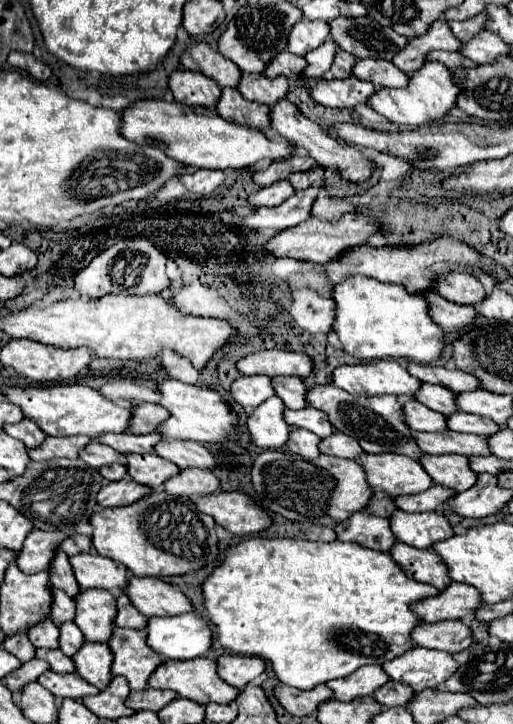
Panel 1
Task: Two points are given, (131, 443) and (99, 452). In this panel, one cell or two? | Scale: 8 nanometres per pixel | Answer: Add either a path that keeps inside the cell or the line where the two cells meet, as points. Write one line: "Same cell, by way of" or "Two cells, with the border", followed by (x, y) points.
Two cells, with the border (96, 440), (98, 442), (106, 443), (115, 451), (118, 451), (119, 453), (122, 453), (126, 456)

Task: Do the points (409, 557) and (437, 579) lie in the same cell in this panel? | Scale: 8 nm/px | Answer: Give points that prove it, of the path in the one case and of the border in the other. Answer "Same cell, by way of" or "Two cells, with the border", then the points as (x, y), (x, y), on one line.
Same cell, by way of (429, 561)

